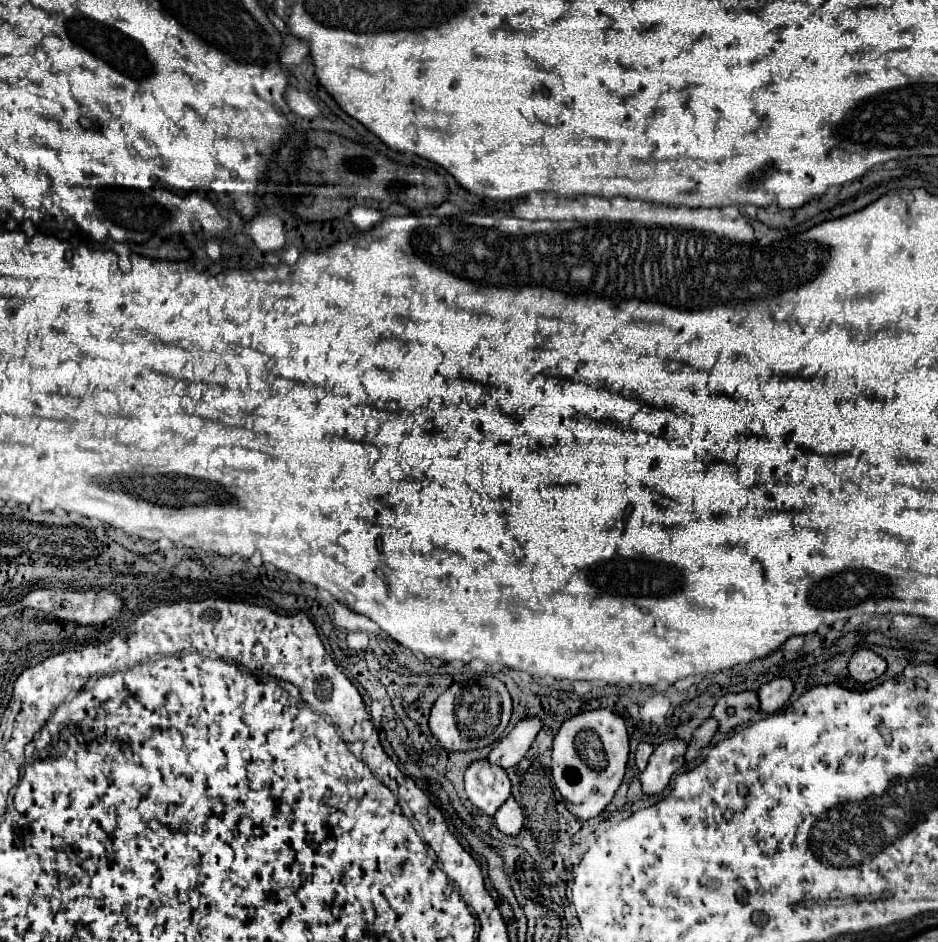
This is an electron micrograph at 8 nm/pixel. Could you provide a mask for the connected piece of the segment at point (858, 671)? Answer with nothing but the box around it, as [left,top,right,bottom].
[849,649,887,681]

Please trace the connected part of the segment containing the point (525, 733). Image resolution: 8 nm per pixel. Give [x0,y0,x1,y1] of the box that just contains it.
[487,719,541,769]

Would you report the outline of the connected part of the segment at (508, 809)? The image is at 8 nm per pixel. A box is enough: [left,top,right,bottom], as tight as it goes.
[495,797,523,837]

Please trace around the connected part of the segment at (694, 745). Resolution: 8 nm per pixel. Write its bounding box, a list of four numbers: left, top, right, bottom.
[685,717,717,761]

